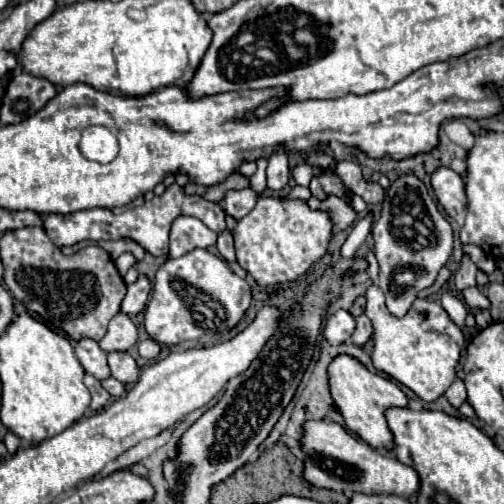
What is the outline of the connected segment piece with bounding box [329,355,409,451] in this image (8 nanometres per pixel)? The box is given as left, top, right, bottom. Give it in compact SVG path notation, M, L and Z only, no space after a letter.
M339 355L329 365L329 387L331 387L335 407L339 409L347 427L353 433L357 433L371 447L385 447L387 451L395 447L393 433L385 419L385 411L391 407L407 407L409 403L407 395L399 389L397 383L369 373L357 359L349 355Z

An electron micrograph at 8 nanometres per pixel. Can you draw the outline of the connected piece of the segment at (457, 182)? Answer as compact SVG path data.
M441 167L431 175L431 185L433 191L437 195L437 201L441 203L441 207L445 209L445 213L449 217L455 217L457 213L461 213L467 205L467 197L465 197L465 189L463 189L463 179L461 175L457 175L453 169Z

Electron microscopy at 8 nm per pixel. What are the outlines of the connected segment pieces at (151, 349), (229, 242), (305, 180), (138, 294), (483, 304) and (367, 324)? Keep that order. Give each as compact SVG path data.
M145 339L145 341L139 343L139 355L141 355L143 359L155 359L155 357L159 355L159 351L161 351L161 347L159 347L159 343L153 341L153 339Z
M225 229L223 233L219 233L217 239L217 249L223 255L225 261L235 261L235 247L233 247L233 235L229 229Z
M299 165L299 167L295 167L293 177L295 177L297 185L307 187L307 185L309 185L309 181L311 181L313 177L317 177L321 171L323 171L321 167L313 167L313 165Z
M139 277L135 283L127 285L127 295L123 299L121 311L127 315L139 315L147 305L149 291L151 291L151 283L147 277Z
M467 287L461 291L461 295L463 295L463 301L467 303L467 307L471 307L471 309L489 309L491 307L489 299L477 287Z
M359 315L357 317L357 327L355 327L355 333L353 333L353 345L365 345L369 339L371 339L371 335L373 335L373 325L371 325L371 321L369 321L369 317L367 315Z

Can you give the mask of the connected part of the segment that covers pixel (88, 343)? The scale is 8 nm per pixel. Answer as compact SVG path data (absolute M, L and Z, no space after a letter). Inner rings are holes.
M81 339L75 345L75 355L83 369L93 375L95 379L103 381L109 377L109 365L107 365L107 353L99 347L97 341L93 339Z

